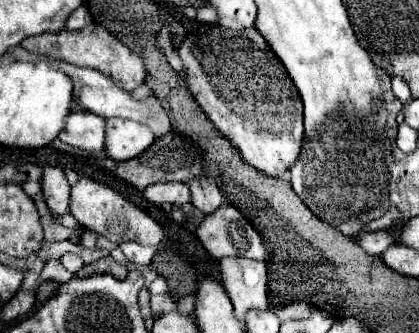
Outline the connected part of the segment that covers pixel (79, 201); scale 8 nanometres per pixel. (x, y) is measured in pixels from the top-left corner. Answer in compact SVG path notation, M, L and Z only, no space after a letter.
M80 179L72 187L72 197L70 197L70 211L76 217L76 221L98 235L104 235L106 239L114 243L124 243L124 241L136 241L140 245L158 245L164 239L162 227L148 217L144 211L140 211L136 205L126 201L120 193L114 189L92 181L92 179Z

